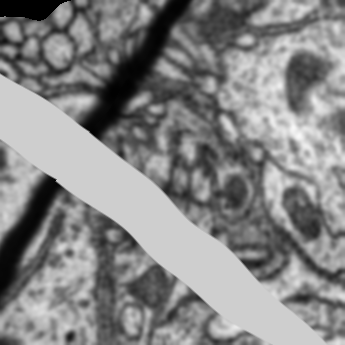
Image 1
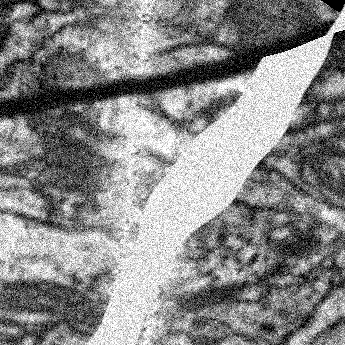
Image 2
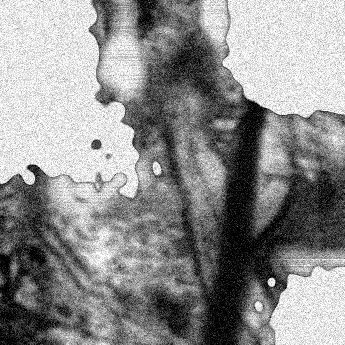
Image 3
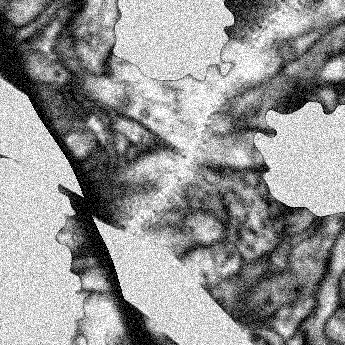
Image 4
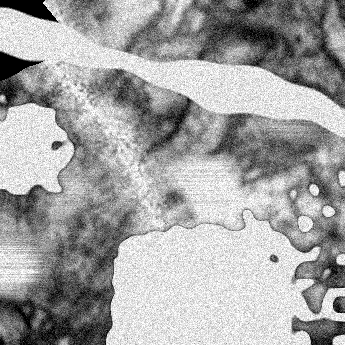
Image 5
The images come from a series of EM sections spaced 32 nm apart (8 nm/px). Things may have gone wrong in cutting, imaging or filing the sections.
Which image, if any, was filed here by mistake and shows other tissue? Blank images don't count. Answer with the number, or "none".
1

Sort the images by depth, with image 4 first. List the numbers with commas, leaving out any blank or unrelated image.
4, 2, 3, 5

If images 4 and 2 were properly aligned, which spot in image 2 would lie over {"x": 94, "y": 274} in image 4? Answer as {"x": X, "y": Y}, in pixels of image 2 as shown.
{"x": 20, "y": 196}

